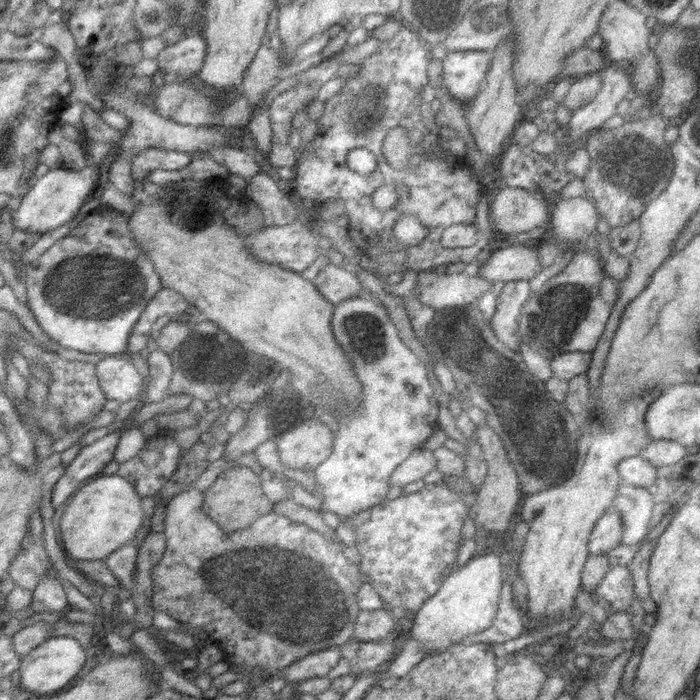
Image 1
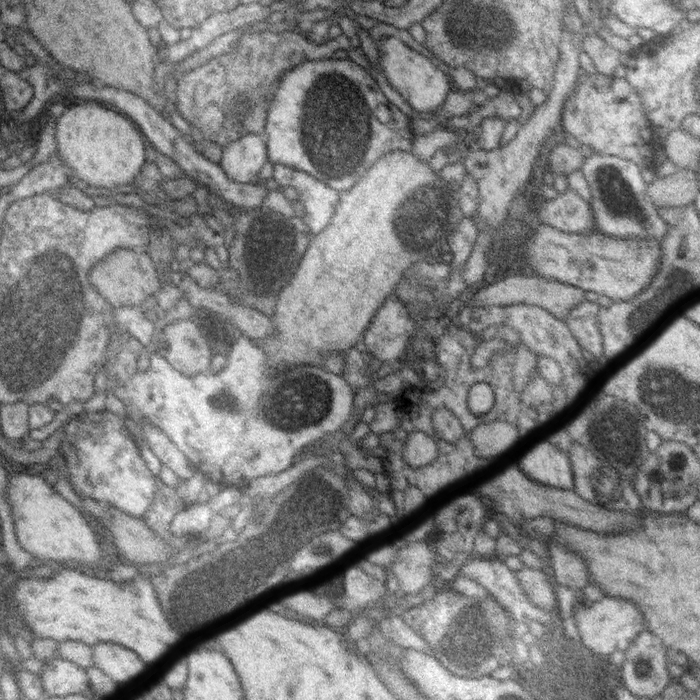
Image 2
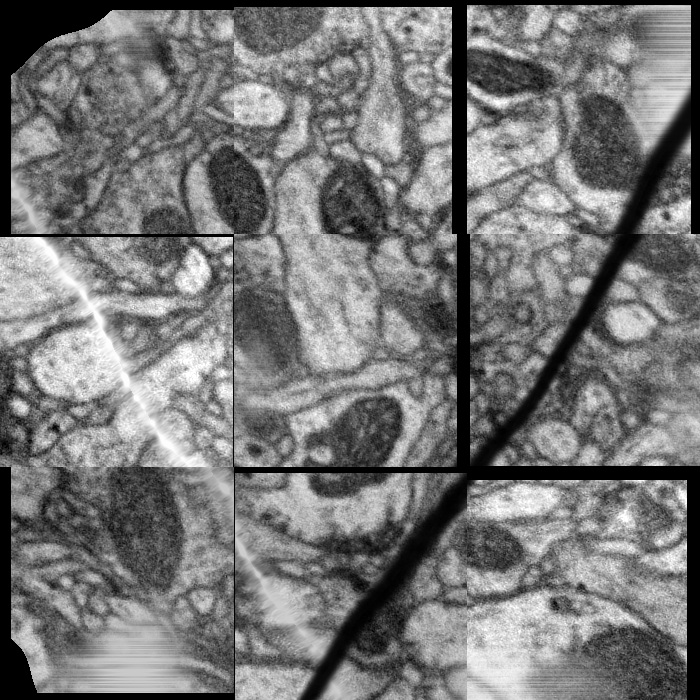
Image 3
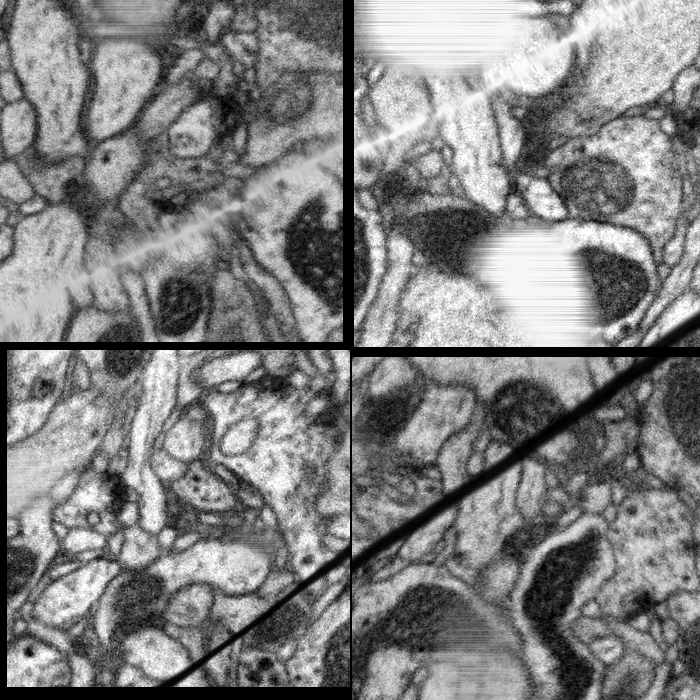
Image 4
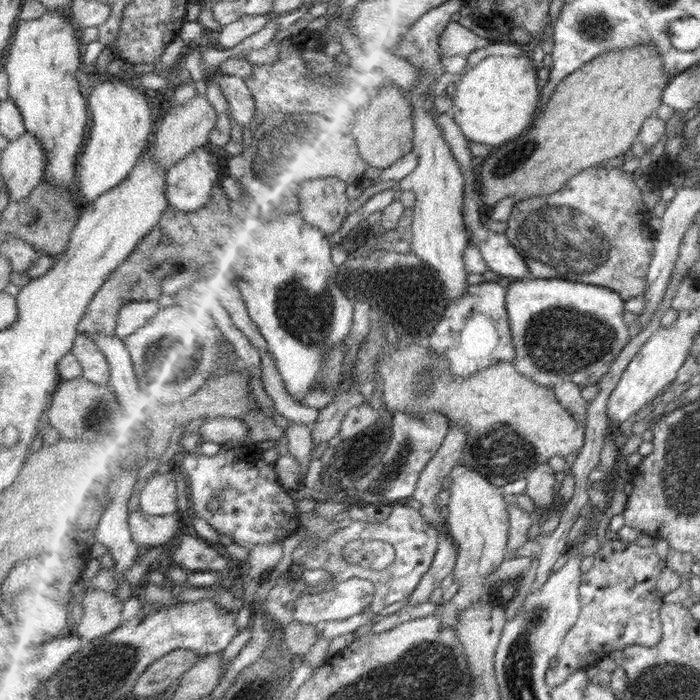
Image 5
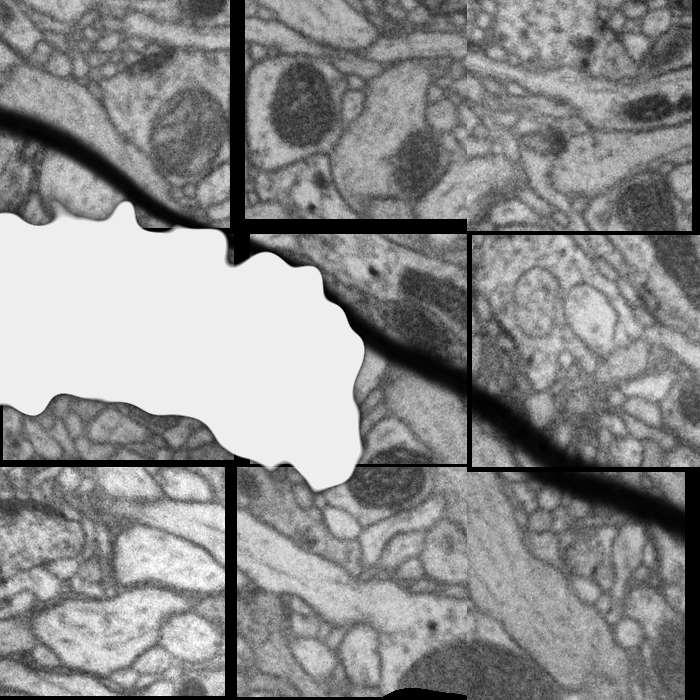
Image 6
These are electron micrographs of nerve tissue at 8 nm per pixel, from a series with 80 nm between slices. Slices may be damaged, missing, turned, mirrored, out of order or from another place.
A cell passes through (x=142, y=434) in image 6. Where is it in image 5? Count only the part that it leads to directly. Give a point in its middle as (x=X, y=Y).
(x=239, y=99)

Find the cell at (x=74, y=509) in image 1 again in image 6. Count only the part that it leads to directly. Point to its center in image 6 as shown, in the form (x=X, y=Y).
(x=87, y=180)

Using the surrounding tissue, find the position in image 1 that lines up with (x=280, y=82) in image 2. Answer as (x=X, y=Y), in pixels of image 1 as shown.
(x=49, y=338)

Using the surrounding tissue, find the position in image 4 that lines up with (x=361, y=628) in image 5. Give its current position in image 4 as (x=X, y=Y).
(x=359, y=581)

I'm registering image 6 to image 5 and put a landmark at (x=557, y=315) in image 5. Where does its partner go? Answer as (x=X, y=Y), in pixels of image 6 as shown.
(x=279, y=119)

